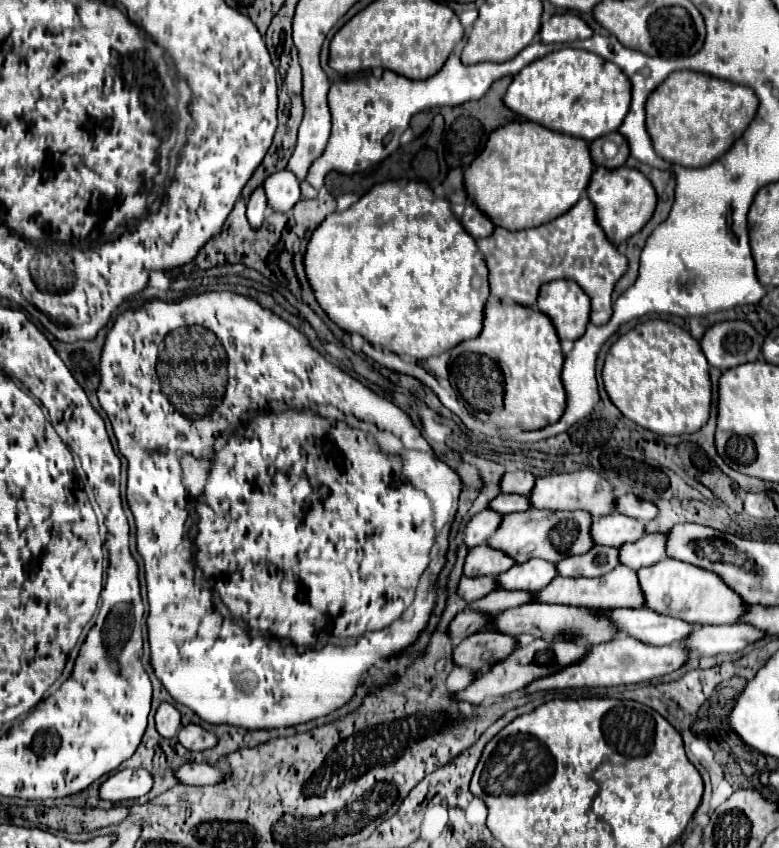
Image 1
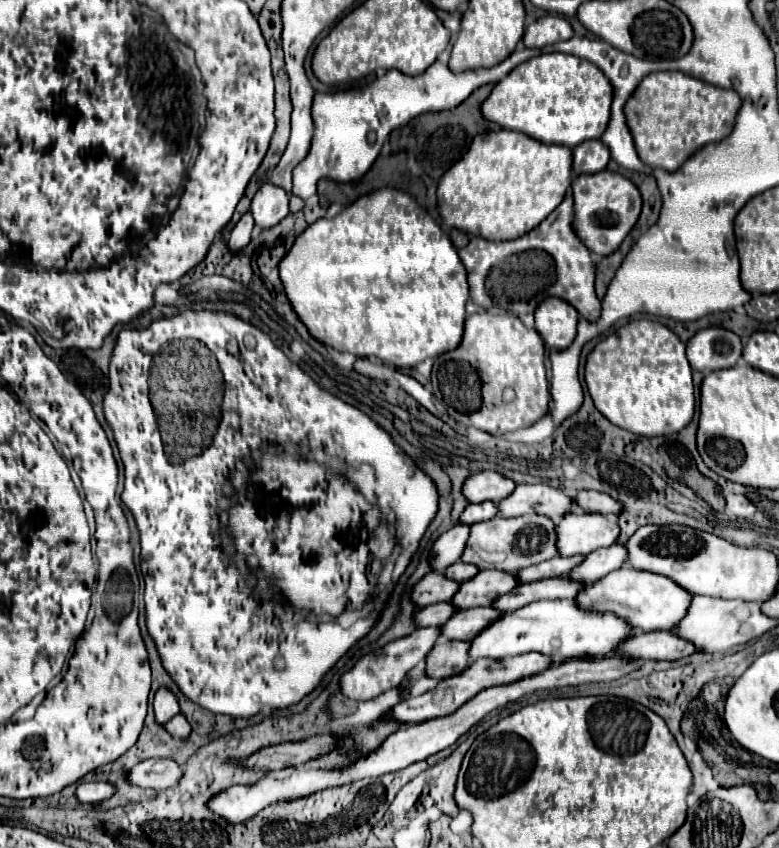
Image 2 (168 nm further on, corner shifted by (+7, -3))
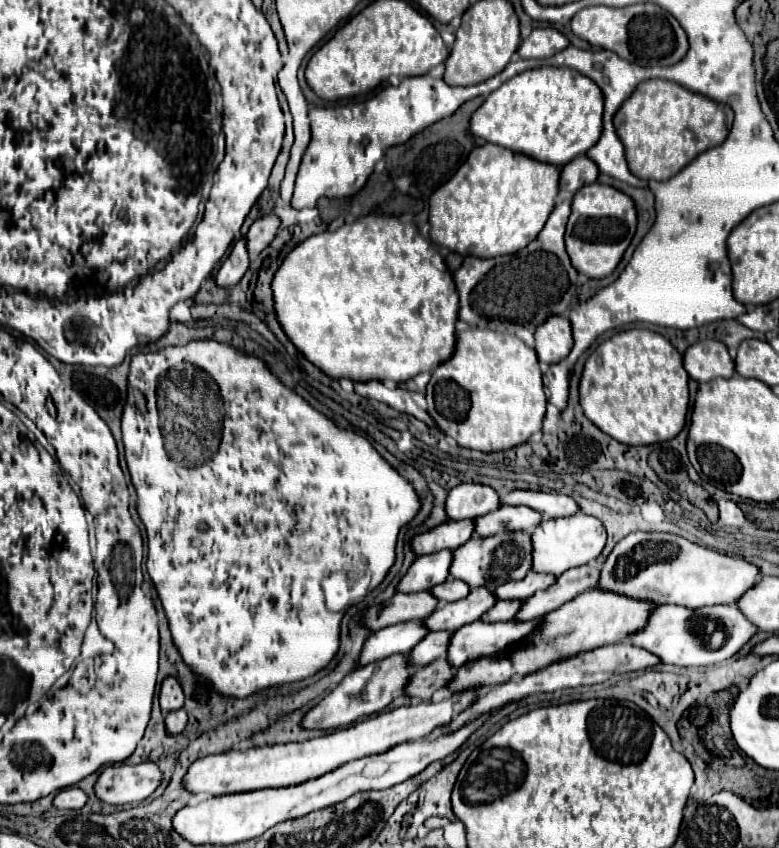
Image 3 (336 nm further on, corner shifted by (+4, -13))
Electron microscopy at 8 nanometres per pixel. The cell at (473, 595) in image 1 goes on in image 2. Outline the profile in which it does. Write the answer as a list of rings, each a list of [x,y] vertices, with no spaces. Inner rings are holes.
[[[433,571],[429,575],[425,575],[413,589],[413,603],[417,607],[427,607],[433,603],[443,603],[443,601],[451,601],[453,593],[457,593],[459,583],[457,581],[449,581],[445,577],[445,571]]]

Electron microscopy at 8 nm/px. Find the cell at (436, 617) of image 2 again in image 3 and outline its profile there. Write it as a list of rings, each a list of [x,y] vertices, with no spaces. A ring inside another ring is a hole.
[[[408,621],[408,623],[384,627],[366,639],[360,659],[356,663],[356,669],[364,667],[368,663],[374,663],[376,659],[386,659],[388,655],[398,655],[398,653],[406,655],[426,635],[428,635],[428,629],[420,621],[416,621],[416,623]]]

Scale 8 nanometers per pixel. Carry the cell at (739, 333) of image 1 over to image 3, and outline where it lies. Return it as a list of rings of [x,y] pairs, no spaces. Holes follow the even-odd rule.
[[[708,339],[698,341],[686,349],[684,369],[698,383],[706,383],[716,377],[728,379],[734,375],[734,359],[728,355],[724,343]]]

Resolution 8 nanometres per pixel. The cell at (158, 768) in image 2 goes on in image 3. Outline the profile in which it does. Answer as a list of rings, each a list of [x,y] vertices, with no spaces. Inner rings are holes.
[[[152,761],[138,765],[110,765],[94,783],[94,793],[100,801],[112,805],[140,803],[160,785],[160,769]]]

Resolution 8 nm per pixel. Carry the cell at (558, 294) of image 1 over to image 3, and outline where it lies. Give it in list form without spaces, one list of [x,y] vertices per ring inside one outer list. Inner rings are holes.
[[[548,317],[536,327],[536,355],[540,363],[560,363],[572,349],[572,327],[566,317]]]

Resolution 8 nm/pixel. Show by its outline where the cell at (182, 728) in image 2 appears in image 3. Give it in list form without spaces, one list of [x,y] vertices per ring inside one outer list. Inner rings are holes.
[[[176,709],[176,711],[170,711],[166,713],[166,729],[176,735],[176,733],[182,733],[186,727],[186,711],[184,709]]]

